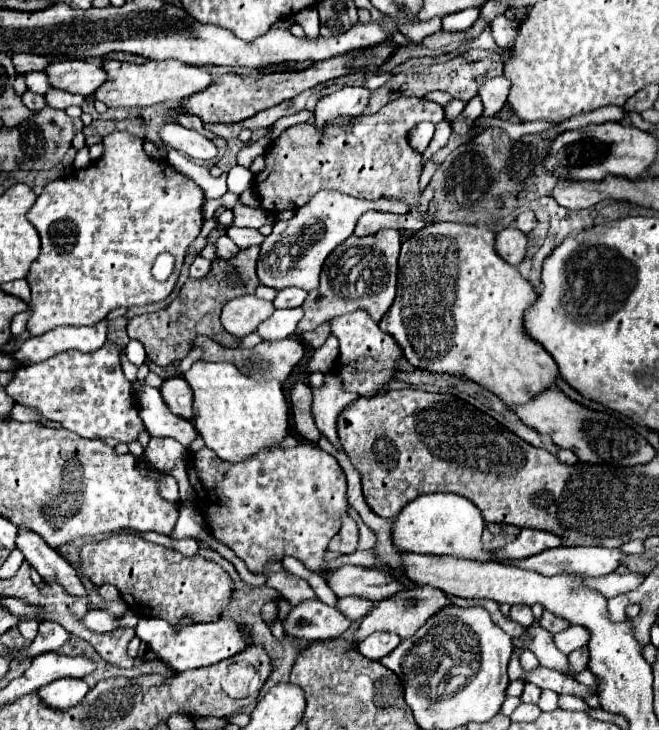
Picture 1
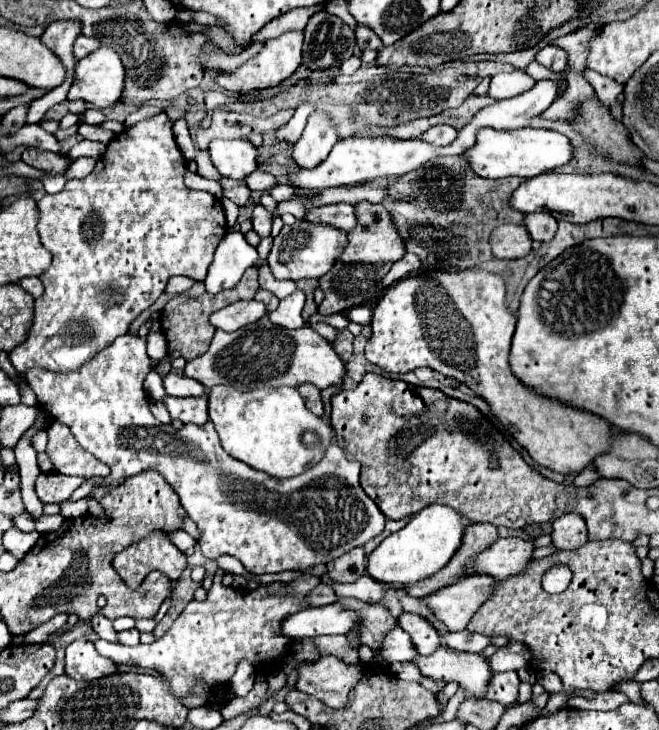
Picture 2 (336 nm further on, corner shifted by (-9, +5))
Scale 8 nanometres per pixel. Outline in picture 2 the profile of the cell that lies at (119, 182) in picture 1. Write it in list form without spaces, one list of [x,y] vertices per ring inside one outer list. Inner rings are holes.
[[[162,112],[158,116],[140,120],[138,124],[126,128],[124,132],[120,132],[118,136],[114,136],[104,152],[104,156],[98,160],[94,172],[82,180],[68,180],[64,190],[58,194],[46,194],[40,202],[38,202],[38,210],[40,210],[40,222],[38,222],[38,232],[42,238],[44,248],[52,254],[52,264],[50,268],[40,276],[42,284],[44,284],[44,294],[36,300],[34,306],[34,324],[32,330],[28,334],[28,340],[24,344],[20,344],[18,348],[14,348],[8,358],[14,366],[14,370],[18,374],[26,374],[28,370],[32,370],[34,366],[40,366],[44,370],[54,370],[54,372],[70,372],[70,370],[78,370],[82,364],[86,364],[86,360],[90,360],[92,356],[96,356],[100,350],[104,350],[106,346],[110,346],[118,336],[126,334],[130,324],[140,316],[140,312],[144,312],[146,308],[150,308],[158,296],[164,292],[166,282],[170,276],[180,274],[180,276],[188,276],[196,282],[204,282],[208,266],[212,264],[212,256],[216,246],[220,244],[222,236],[228,230],[224,212],[222,212],[222,204],[220,200],[216,200],[212,194],[208,192],[200,192],[200,190],[190,190],[184,186],[184,172],[186,172],[186,160],[176,144],[174,132],[172,132],[172,120]]]

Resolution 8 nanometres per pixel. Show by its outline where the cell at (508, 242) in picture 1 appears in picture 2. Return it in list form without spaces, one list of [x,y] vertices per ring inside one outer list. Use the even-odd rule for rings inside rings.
[[[502,224],[490,236],[494,258],[516,260],[532,252],[532,238],[522,224]]]

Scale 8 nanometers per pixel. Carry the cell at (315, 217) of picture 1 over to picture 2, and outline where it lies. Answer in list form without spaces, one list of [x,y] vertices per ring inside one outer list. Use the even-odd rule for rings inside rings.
[[[296,220],[292,226],[284,226],[282,232],[274,238],[274,246],[268,254],[268,266],[278,280],[302,280],[302,278],[320,278],[324,276],[332,264],[342,254],[346,246],[346,234],[338,232],[330,226],[310,224],[304,220]]]

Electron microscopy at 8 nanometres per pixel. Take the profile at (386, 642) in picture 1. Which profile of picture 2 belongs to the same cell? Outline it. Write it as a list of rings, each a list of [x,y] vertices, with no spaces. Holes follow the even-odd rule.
[[[410,612],[400,614],[398,626],[404,628],[412,636],[414,646],[416,646],[418,654],[422,654],[422,656],[428,656],[442,646],[436,628],[426,618],[422,618],[418,614],[410,614]]]

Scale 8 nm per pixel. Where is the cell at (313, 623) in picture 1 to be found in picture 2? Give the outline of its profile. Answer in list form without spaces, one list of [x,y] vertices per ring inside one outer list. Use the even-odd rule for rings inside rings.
[[[398,626],[388,632],[382,644],[382,656],[386,662],[414,662],[418,652],[414,648],[412,638]]]

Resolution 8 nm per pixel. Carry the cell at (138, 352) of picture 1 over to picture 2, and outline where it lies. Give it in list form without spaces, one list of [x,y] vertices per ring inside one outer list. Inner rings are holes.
[[[150,332],[150,336],[146,338],[146,344],[148,344],[148,356],[152,360],[162,360],[166,358],[168,354],[168,344],[166,344],[166,338],[162,332]]]

